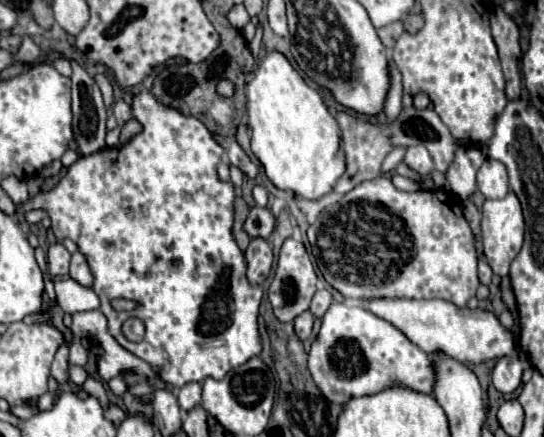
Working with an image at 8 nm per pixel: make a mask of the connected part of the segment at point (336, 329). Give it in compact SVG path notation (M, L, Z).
M331 303L327 313L321 317L321 329L309 351L309 371L315 385L319 385L319 391L329 401L335 401L339 405L345 405L351 397L375 395L393 385L433 395L435 385L435 365L423 349L413 345L397 327L393 327L385 319L379 319L377 315L359 305L345 305L345 303Z

